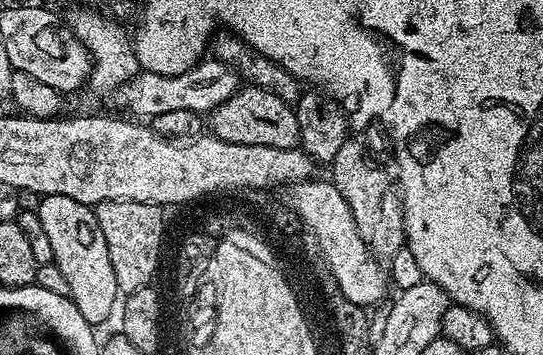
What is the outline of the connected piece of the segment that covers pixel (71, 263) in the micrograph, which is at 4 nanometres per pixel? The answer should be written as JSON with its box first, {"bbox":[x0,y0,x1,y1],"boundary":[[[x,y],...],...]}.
{"bbox":[35,194,119,327],"boundary":[[[46,194],[38,202],[41,203],[36,203],[35,209],[39,220],[43,220],[47,237],[51,239],[52,262],[57,265],[59,272],[63,272],[71,288],[68,298],[73,301],[75,308],[79,308],[79,312],[83,312],[83,320],[87,320],[89,326],[100,327],[100,322],[107,321],[112,314],[114,317],[119,298],[115,268],[111,268],[107,240],[103,240],[97,215],[79,200],[71,200],[71,196]]]}

